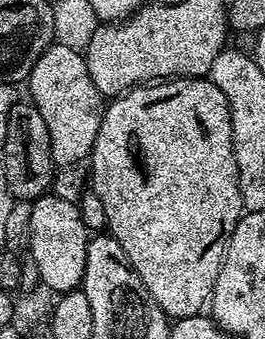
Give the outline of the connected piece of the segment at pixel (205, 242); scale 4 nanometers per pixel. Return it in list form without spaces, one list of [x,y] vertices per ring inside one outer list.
[[[199,77],[197,79],[158,81],[153,85],[139,85],[133,91],[127,91],[124,95],[111,98],[105,104],[102,112],[100,133],[96,133],[94,147],[88,156],[88,166],[92,189],[98,194],[104,205],[109,234],[113,235],[116,241],[120,241],[126,254],[127,263],[140,277],[140,281],[144,281],[148,293],[152,293],[152,301],[156,301],[156,305],[160,305],[162,312],[171,320],[199,314],[210,302],[210,295],[216,285],[216,277],[220,273],[222,262],[226,256],[226,246],[236,229],[238,220],[244,214],[242,198],[240,197],[236,153],[232,141],[230,106],[224,93],[220,93],[218,86],[210,82],[209,78]]]

